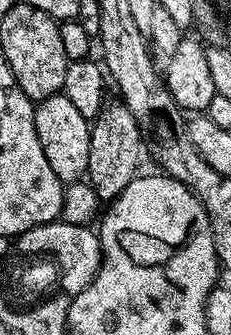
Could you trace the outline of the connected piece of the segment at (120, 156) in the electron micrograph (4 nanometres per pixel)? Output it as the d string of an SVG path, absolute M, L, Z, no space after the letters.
M120 101L106 102L92 120L89 129L89 152L87 153L87 169L85 174L87 182L93 187L97 198L101 201L112 201L118 199L131 185L133 179L138 178L137 166L141 163L143 156L143 140L137 119L131 117L131 109Z

